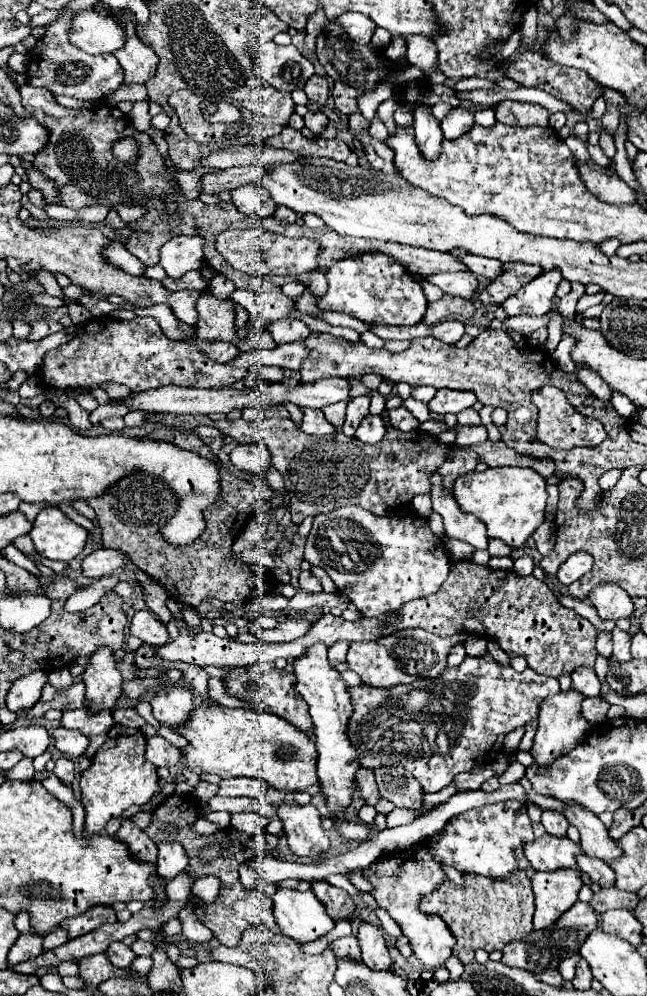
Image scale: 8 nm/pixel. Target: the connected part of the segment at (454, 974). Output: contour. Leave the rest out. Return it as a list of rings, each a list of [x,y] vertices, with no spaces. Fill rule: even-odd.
[[[451,955],[451,958],[446,960],[445,967],[449,970],[449,980],[458,980],[463,974],[463,964],[455,955]]]

